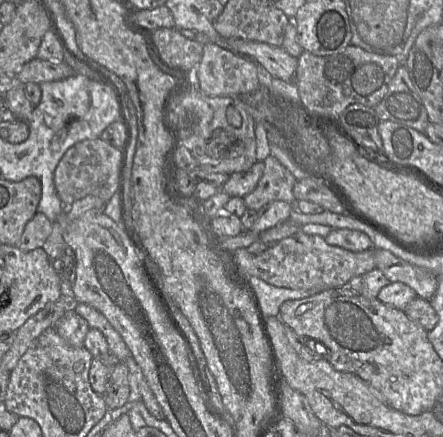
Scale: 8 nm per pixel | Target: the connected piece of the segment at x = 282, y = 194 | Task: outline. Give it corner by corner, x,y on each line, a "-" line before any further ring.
269,155
264,161
265,169
256,188
244,196
247,208
259,211
273,201
296,203
293,188
296,177
277,158

